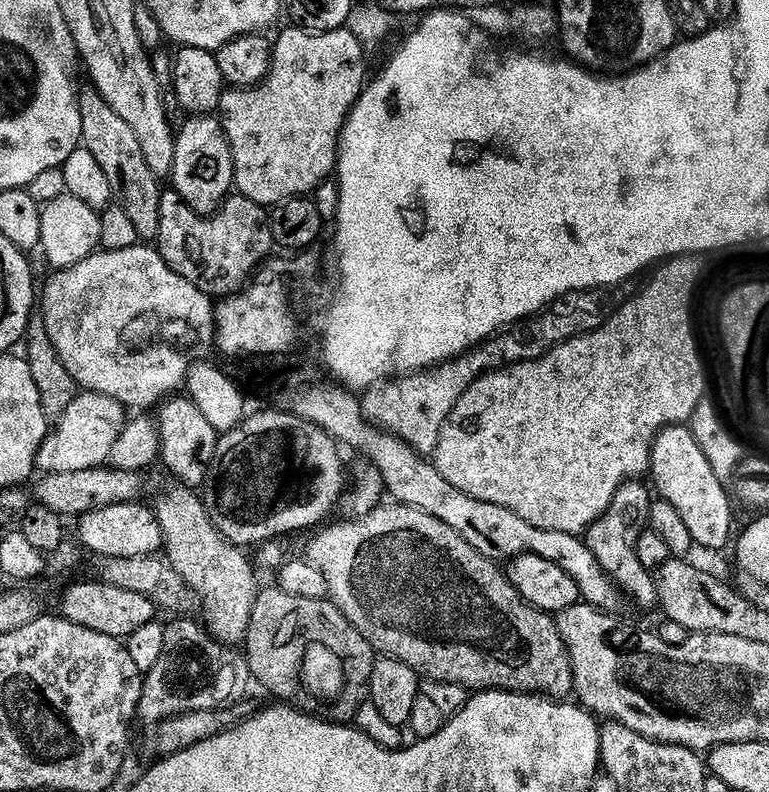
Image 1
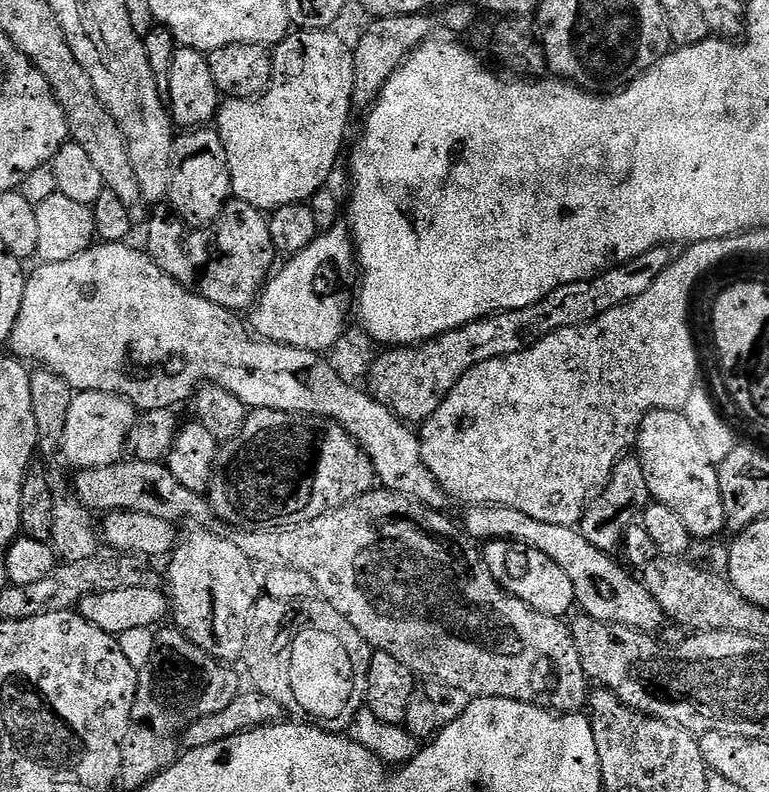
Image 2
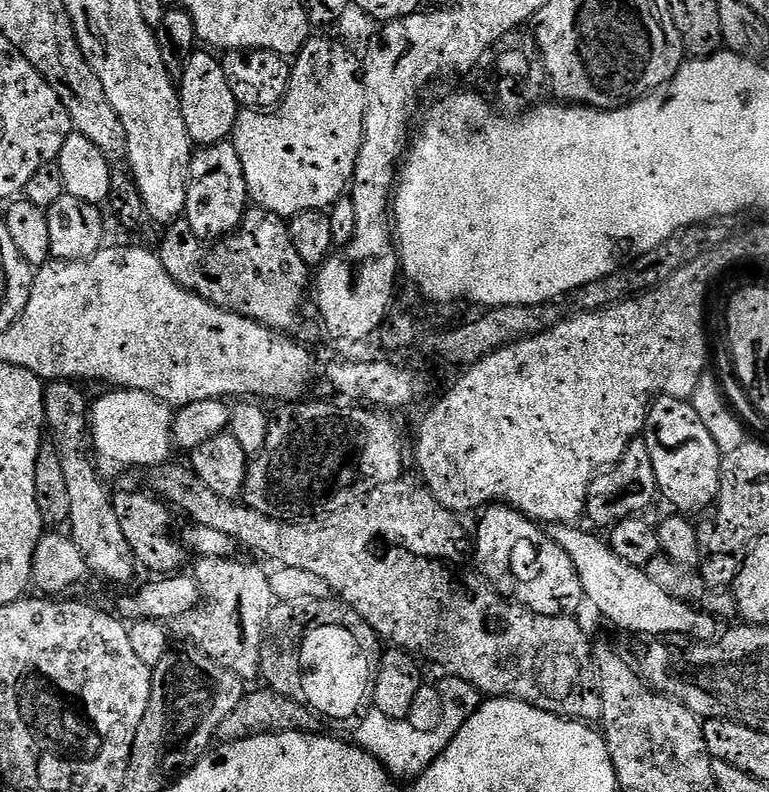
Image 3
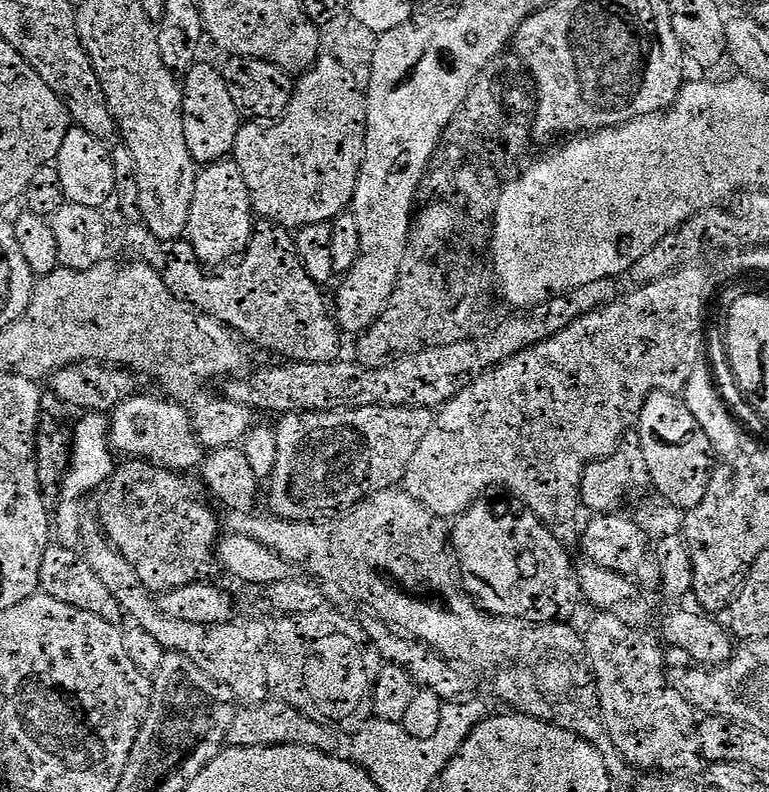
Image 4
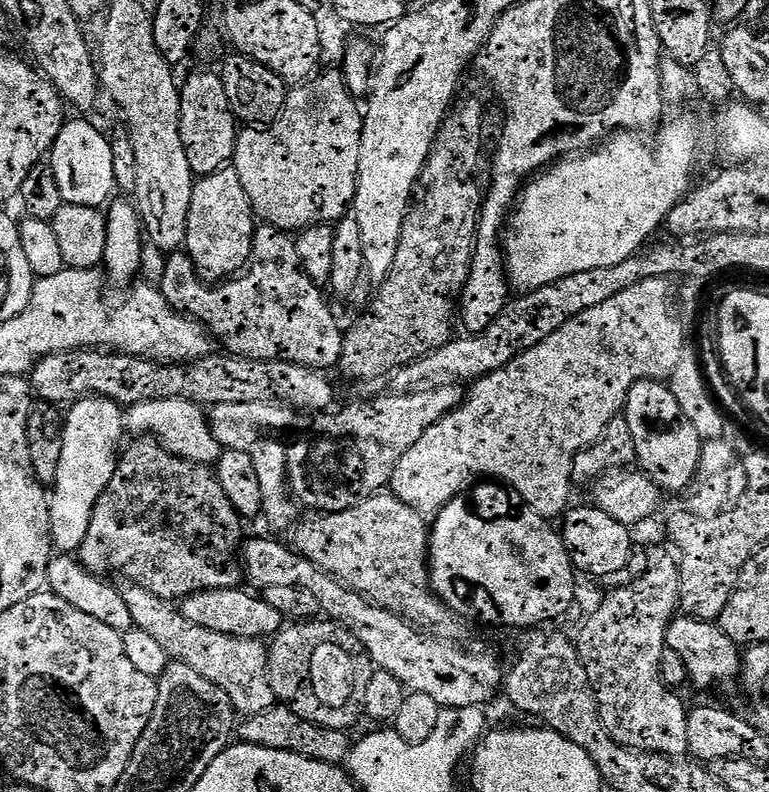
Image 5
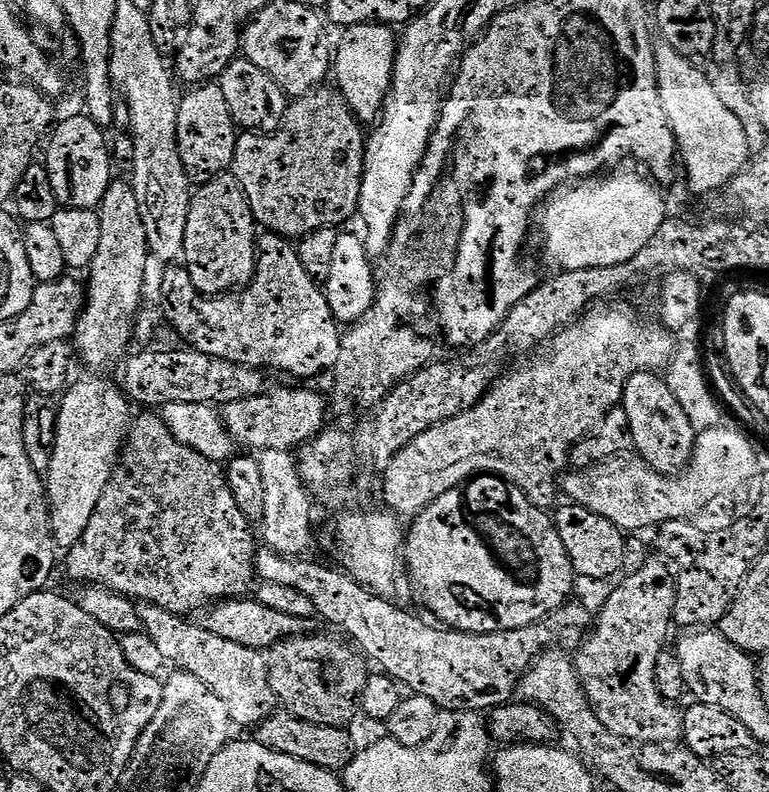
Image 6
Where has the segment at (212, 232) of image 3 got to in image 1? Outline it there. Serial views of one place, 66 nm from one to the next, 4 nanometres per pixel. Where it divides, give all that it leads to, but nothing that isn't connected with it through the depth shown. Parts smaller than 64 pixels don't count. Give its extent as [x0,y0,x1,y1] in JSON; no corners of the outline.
[170,114,233,214]

